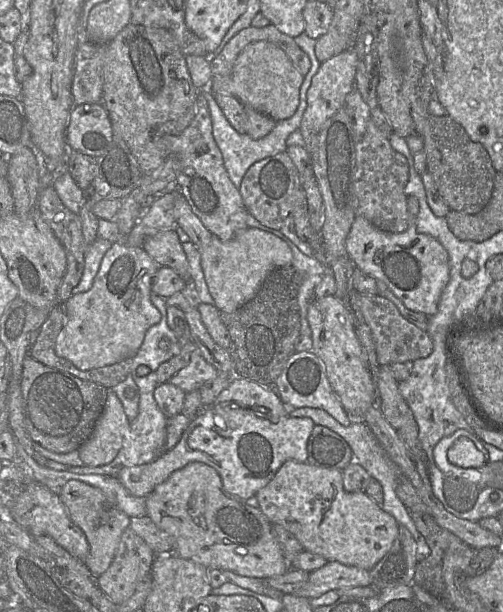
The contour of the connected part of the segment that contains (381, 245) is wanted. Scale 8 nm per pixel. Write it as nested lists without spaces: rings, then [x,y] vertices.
[[[416,196],[407,197],[407,208],[410,226],[399,234],[382,231],[366,218],[356,216],[345,247],[356,268],[384,282],[407,309],[431,317],[437,313],[441,294],[449,282],[449,256],[435,238],[417,232],[416,219],[420,205]]]

